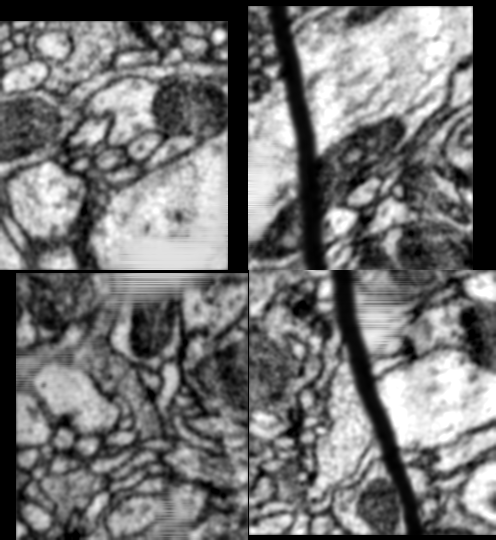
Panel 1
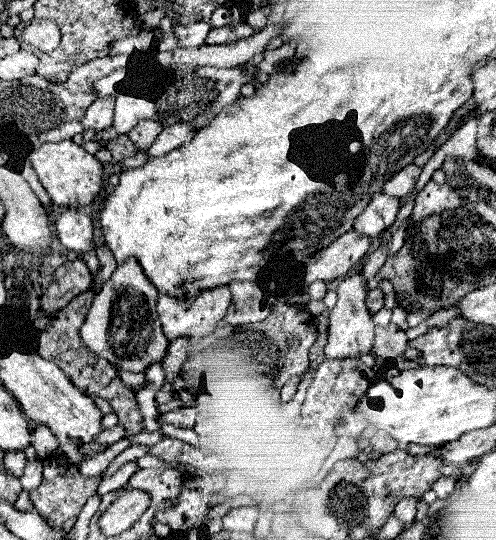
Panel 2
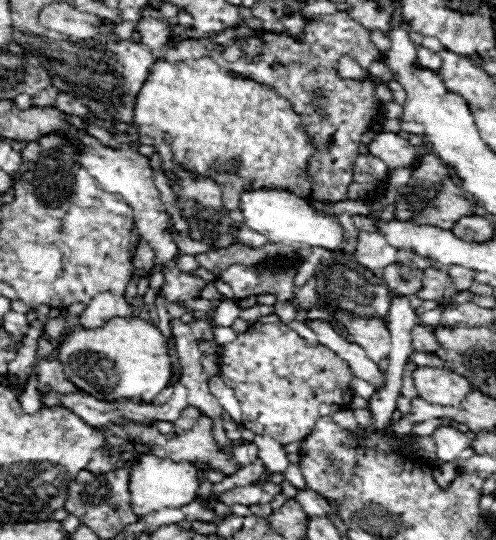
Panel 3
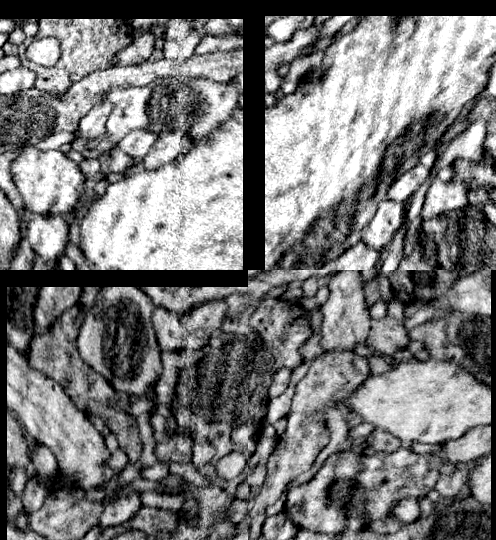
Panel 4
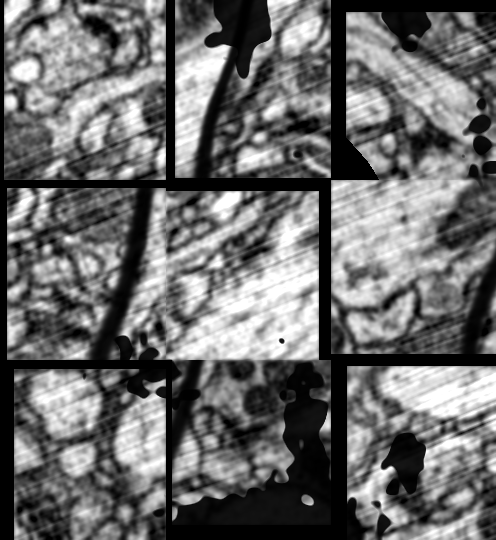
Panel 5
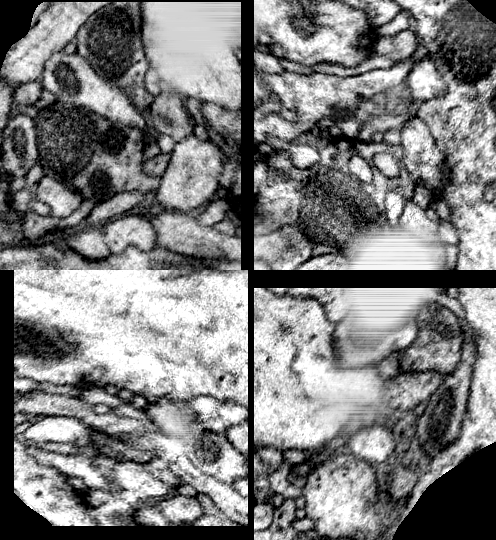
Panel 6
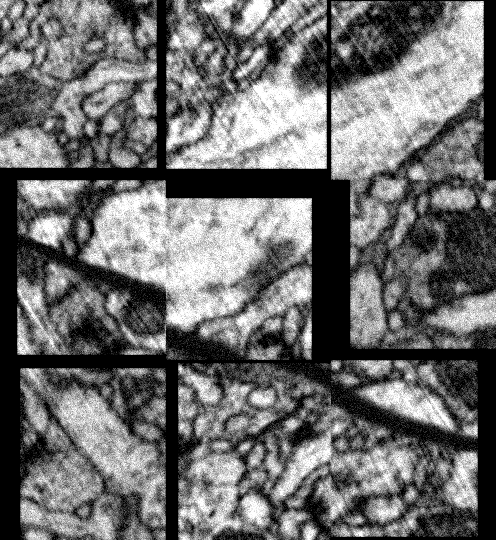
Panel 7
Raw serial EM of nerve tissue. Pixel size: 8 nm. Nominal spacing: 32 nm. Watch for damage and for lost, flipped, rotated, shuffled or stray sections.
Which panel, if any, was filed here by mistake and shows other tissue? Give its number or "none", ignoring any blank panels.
3

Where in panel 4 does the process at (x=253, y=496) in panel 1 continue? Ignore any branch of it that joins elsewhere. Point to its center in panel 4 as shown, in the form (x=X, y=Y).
(x=238, y=510)

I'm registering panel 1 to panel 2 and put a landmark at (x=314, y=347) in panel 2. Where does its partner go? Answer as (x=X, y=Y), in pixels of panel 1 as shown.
(x=327, y=350)

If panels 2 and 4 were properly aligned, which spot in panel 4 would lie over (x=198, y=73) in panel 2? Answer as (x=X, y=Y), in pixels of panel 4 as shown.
(x=189, y=84)

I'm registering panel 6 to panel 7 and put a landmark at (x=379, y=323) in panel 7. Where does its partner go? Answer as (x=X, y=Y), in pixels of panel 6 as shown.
(x=181, y=154)

